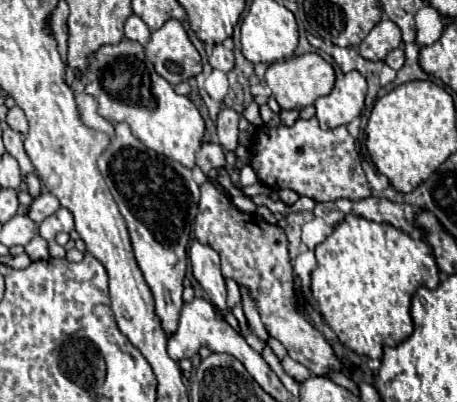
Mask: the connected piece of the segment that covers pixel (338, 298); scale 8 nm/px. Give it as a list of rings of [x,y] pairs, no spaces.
[[[348,215],[342,223],[338,223],[334,227],[334,233],[316,247],[316,259],[318,259],[318,269],[312,273],[312,295],[314,299],[318,301],[318,307],[320,307],[320,313],[324,317],[324,321],[330,325],[330,329],[340,337],[340,341],[350,347],[354,353],[358,355],[366,355],[366,357],[372,357],[372,359],[380,359],[382,357],[382,351],[384,347],[396,347],[400,345],[402,341],[406,341],[410,335],[412,335],[412,317],[410,317],[410,299],[412,295],[416,293],[418,287],[430,287],[434,289],[438,283],[440,283],[440,273],[438,273],[438,265],[436,265],[436,259],[432,255],[432,249],[418,237],[410,237],[406,233],[402,233],[400,229],[388,225],[388,223],[374,223],[374,221],[368,221],[364,217],[356,217],[356,215]]]

